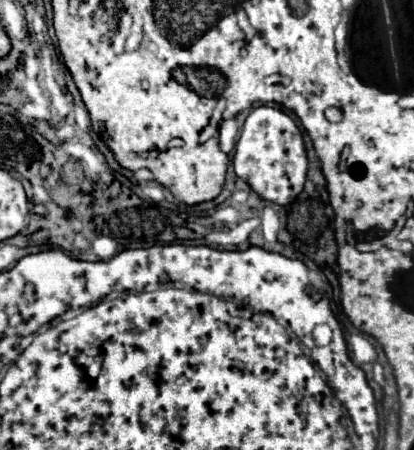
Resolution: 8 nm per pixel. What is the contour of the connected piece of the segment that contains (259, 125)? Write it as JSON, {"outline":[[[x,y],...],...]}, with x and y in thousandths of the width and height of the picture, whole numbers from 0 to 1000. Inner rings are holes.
{"outline":[[[647,233],[618,238],[585,282],[560,367],[570,389],[589,398],[633,442],[671,456],[696,456],[725,433],[744,384],[729,296],[715,273],[676,242]]]}

